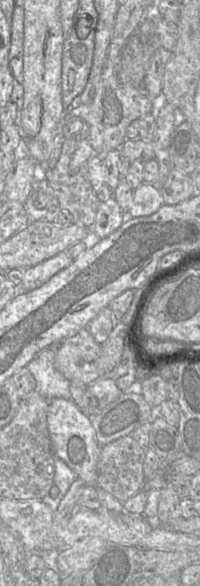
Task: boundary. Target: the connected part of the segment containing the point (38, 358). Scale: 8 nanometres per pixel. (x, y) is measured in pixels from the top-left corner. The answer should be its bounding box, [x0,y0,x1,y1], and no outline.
[26,348,71,400]

